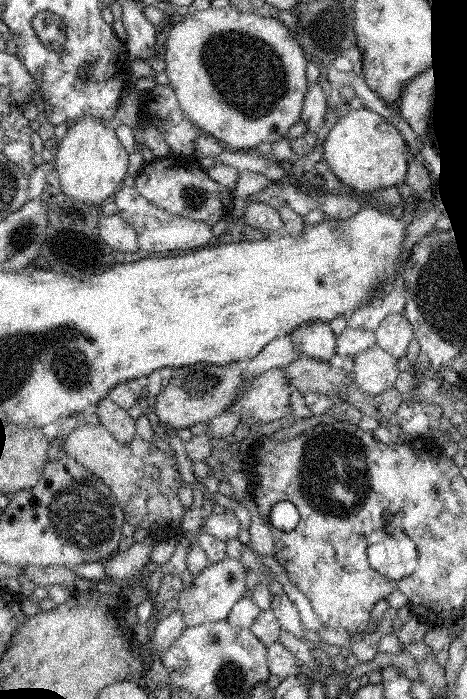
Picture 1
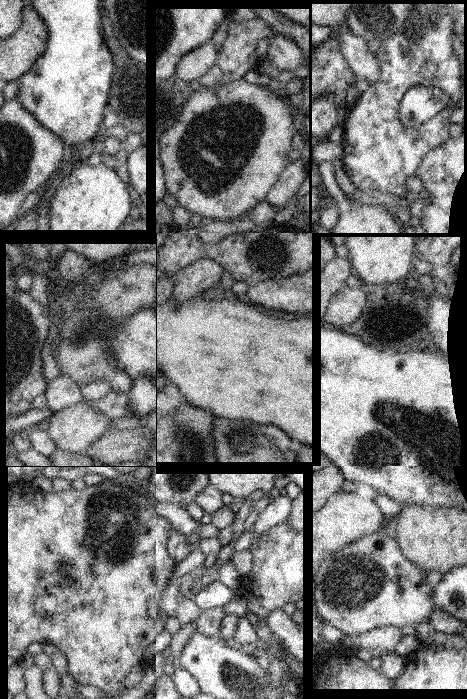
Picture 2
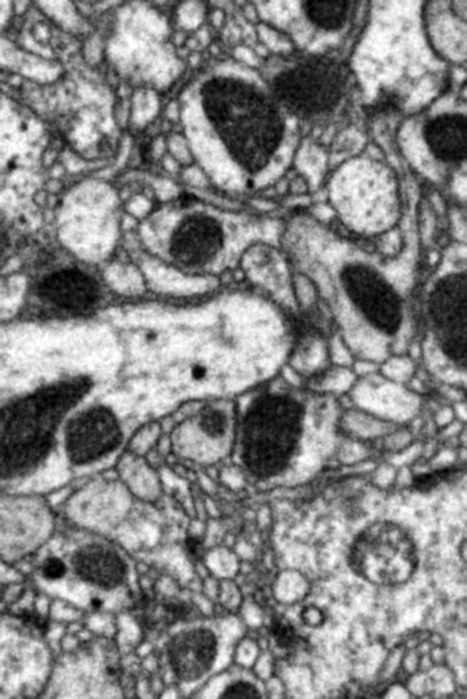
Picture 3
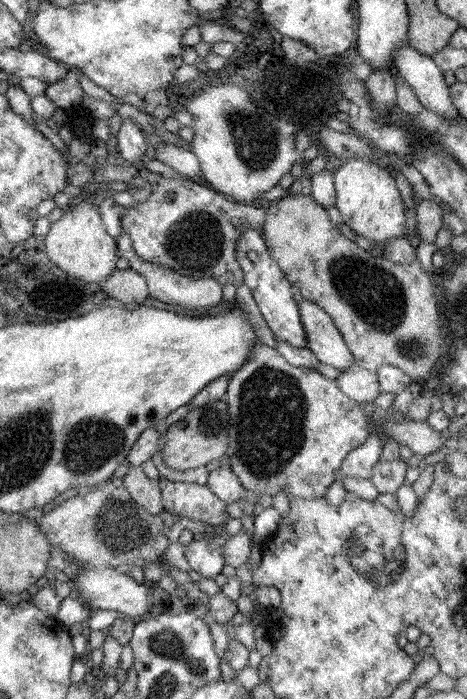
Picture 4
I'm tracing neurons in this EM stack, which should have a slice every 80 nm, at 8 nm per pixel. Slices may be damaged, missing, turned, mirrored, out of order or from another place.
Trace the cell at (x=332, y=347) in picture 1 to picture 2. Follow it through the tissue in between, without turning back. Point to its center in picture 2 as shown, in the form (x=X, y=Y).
(x=144, y=397)

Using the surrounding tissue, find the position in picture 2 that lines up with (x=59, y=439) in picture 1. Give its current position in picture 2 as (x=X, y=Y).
(x=383, y=507)

